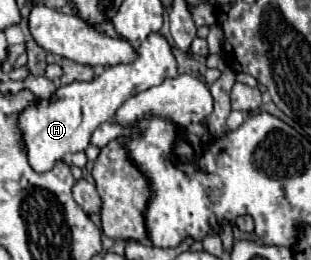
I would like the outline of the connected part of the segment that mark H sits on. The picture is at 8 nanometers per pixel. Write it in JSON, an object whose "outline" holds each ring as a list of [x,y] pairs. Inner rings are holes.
{"outline":[[[159,33],[149,35],[137,49],[137,59],[133,63],[111,65],[103,71],[103,75],[93,81],[75,81],[71,85],[63,85],[51,99],[39,99],[35,107],[27,107],[19,115],[19,127],[23,131],[23,141],[27,149],[29,163],[35,171],[49,171],[59,159],[67,153],[85,151],[89,145],[91,133],[105,121],[109,121],[117,109],[139,91],[161,85],[165,79],[177,77],[177,61],[171,45]]]}

